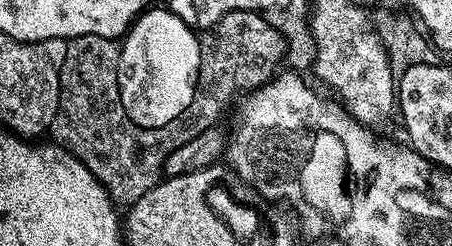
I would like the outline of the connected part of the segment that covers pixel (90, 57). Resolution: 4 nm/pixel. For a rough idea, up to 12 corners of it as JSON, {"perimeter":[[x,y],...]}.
{"perimeter":[[110,39],[67,42],[49,134],[129,208],[203,132],[123,106]]}

